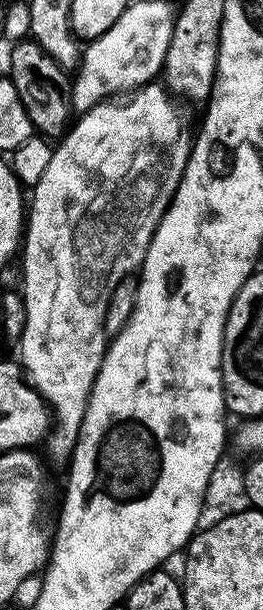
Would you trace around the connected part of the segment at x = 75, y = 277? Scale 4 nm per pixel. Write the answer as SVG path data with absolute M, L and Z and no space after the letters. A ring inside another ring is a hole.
M150 84L140 87L128 95L124 100L106 100L99 105L93 106L90 110L84 111L81 118L68 127L67 133L56 143L52 151L47 168L39 177L37 183L31 186L33 199L27 202L27 221L23 226L23 249L20 251L21 258L21 282L25 285L23 297L25 300L25 327L19 339L21 345L20 365L26 379L37 395L44 400L51 411L51 429L44 439L43 447L49 453L48 461L55 465L64 467L69 459L73 457L73 449L79 436L79 428L83 424L83 416L87 412L90 392L97 379L98 370L105 358L107 349L107 335L105 332L105 318L107 304L111 300L111 292L124 278L130 277L134 272L140 271L141 261L145 259L147 248L151 244L154 232L161 223L161 218L167 212L171 200L181 183L183 172L187 168L189 153L193 150L194 135L189 134L189 126L181 115L181 110L172 102L170 91L164 85Z

